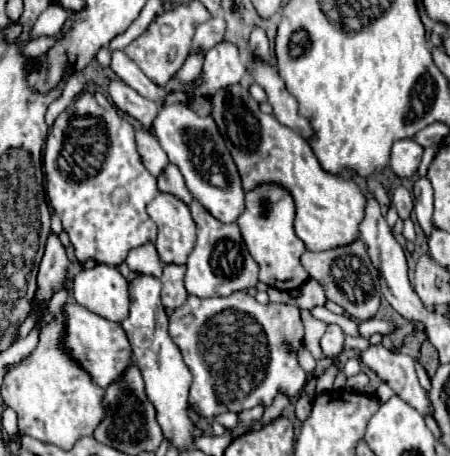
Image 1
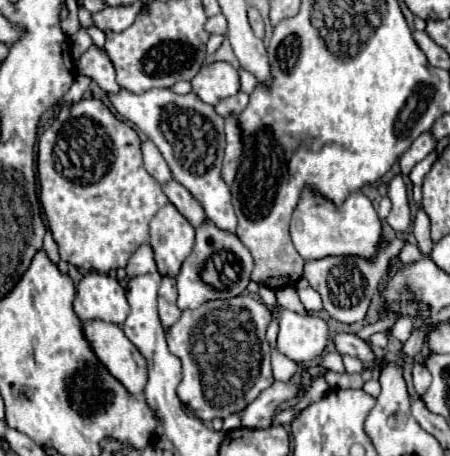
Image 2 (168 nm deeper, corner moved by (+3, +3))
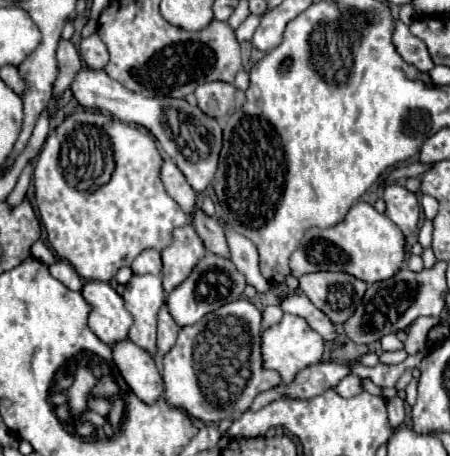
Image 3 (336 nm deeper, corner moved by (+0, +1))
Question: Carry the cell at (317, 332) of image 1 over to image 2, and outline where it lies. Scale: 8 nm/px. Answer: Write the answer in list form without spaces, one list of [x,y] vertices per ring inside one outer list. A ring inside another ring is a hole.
[[[337,351],[325,355],[321,363],[327,367],[327,369],[331,369],[331,371],[337,371],[337,373],[345,372],[342,356]]]

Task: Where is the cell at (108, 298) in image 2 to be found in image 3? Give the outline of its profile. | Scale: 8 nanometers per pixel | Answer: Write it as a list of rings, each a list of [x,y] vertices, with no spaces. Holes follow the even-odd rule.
[[[88,281],[82,289],[84,299],[92,305],[88,327],[106,345],[116,345],[128,337],[132,315],[124,307],[124,299],[104,281]]]

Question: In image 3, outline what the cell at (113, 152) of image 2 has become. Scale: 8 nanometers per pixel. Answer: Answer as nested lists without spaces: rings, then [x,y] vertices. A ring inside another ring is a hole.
[[[76,111],[72,113],[70,117],[66,117],[62,121],[62,125],[58,125],[46,139],[44,147],[40,149],[40,155],[38,155],[38,161],[36,161],[36,169],[34,169],[34,185],[36,185],[36,205],[38,205],[38,211],[40,211],[40,219],[46,227],[46,233],[48,233],[48,241],[50,245],[54,247],[56,255],[60,259],[66,259],[70,265],[74,265],[74,269],[78,271],[80,277],[84,279],[96,279],[96,281],[110,281],[116,271],[120,267],[126,267],[130,265],[144,249],[166,249],[170,243],[172,243],[172,231],[186,225],[188,223],[188,215],[178,207],[178,203],[174,203],[174,199],[166,193],[164,185],[162,185],[162,179],[160,179],[160,167],[162,167],[164,159],[160,157],[158,149],[156,149],[156,143],[152,139],[152,135],[148,131],[144,131],[142,127],[136,127],[136,125],[128,125],[128,123],[122,123],[114,117],[106,117],[104,113],[100,111]]]

